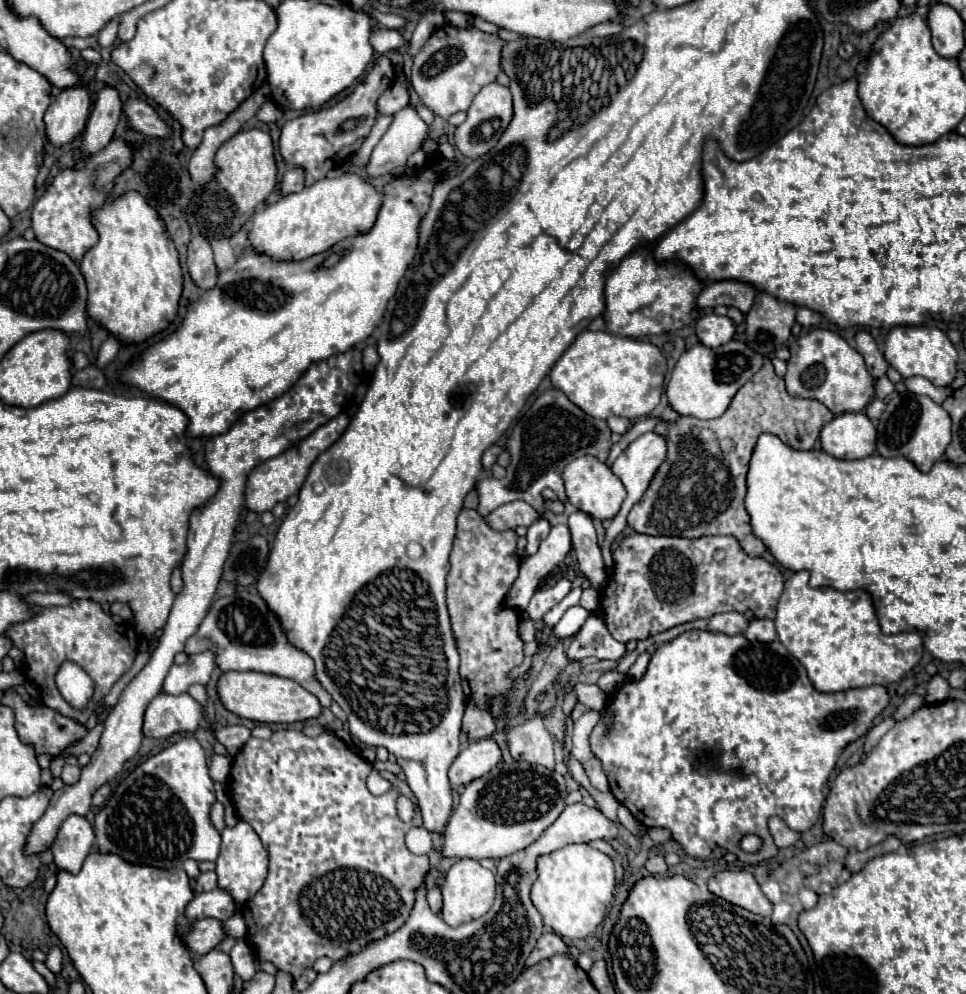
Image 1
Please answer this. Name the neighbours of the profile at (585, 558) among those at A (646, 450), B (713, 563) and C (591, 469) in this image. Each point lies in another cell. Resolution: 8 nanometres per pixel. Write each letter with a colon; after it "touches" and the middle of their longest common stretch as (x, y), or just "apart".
A: touches (603, 559)
B: touches (605, 580)
C: touches (585, 512)

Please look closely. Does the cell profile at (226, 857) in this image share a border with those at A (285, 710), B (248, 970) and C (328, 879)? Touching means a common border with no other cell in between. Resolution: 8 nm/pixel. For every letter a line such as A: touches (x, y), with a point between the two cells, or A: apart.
A: apart
B: apart
C: touches (267, 858)

